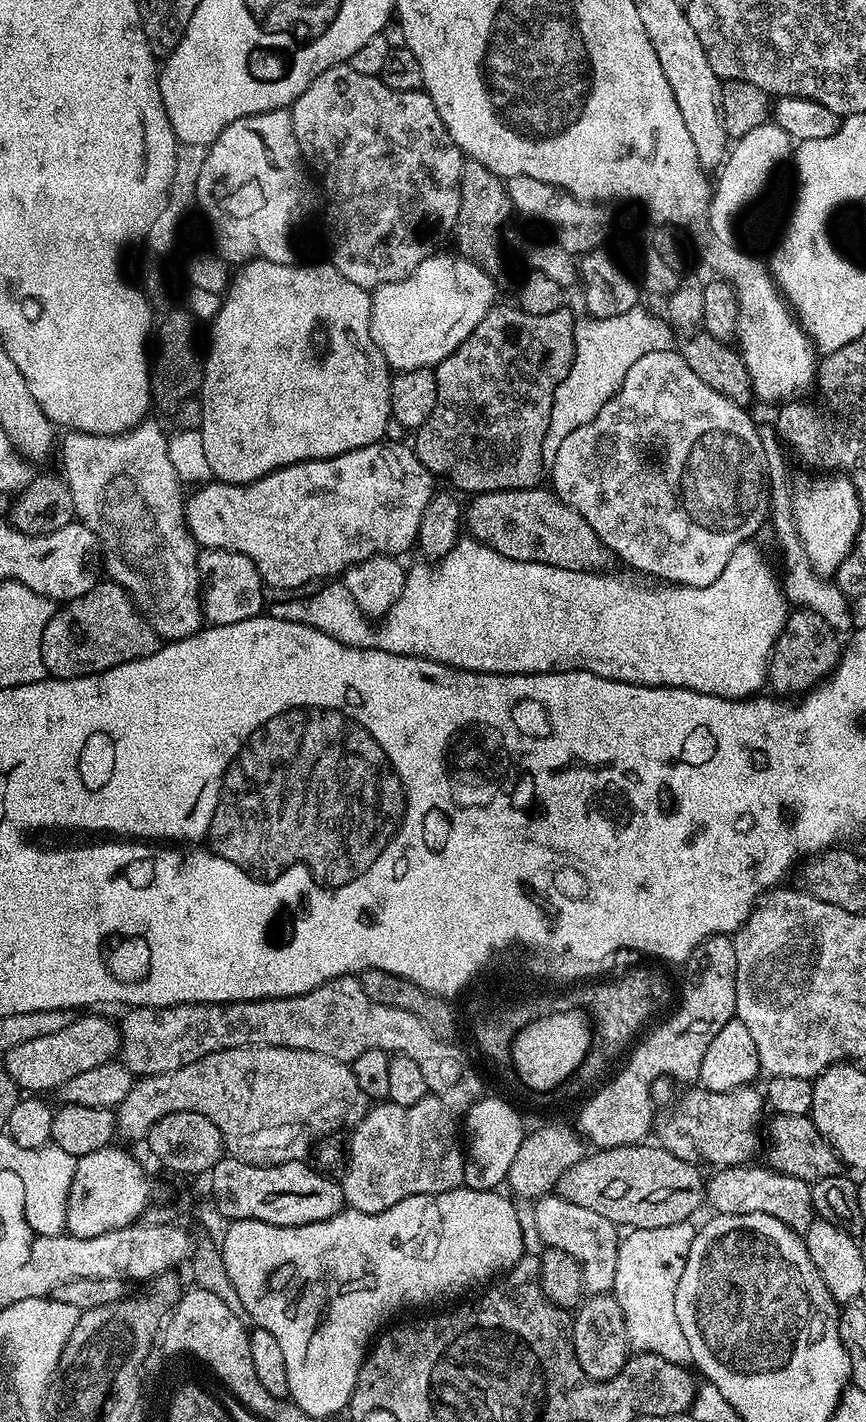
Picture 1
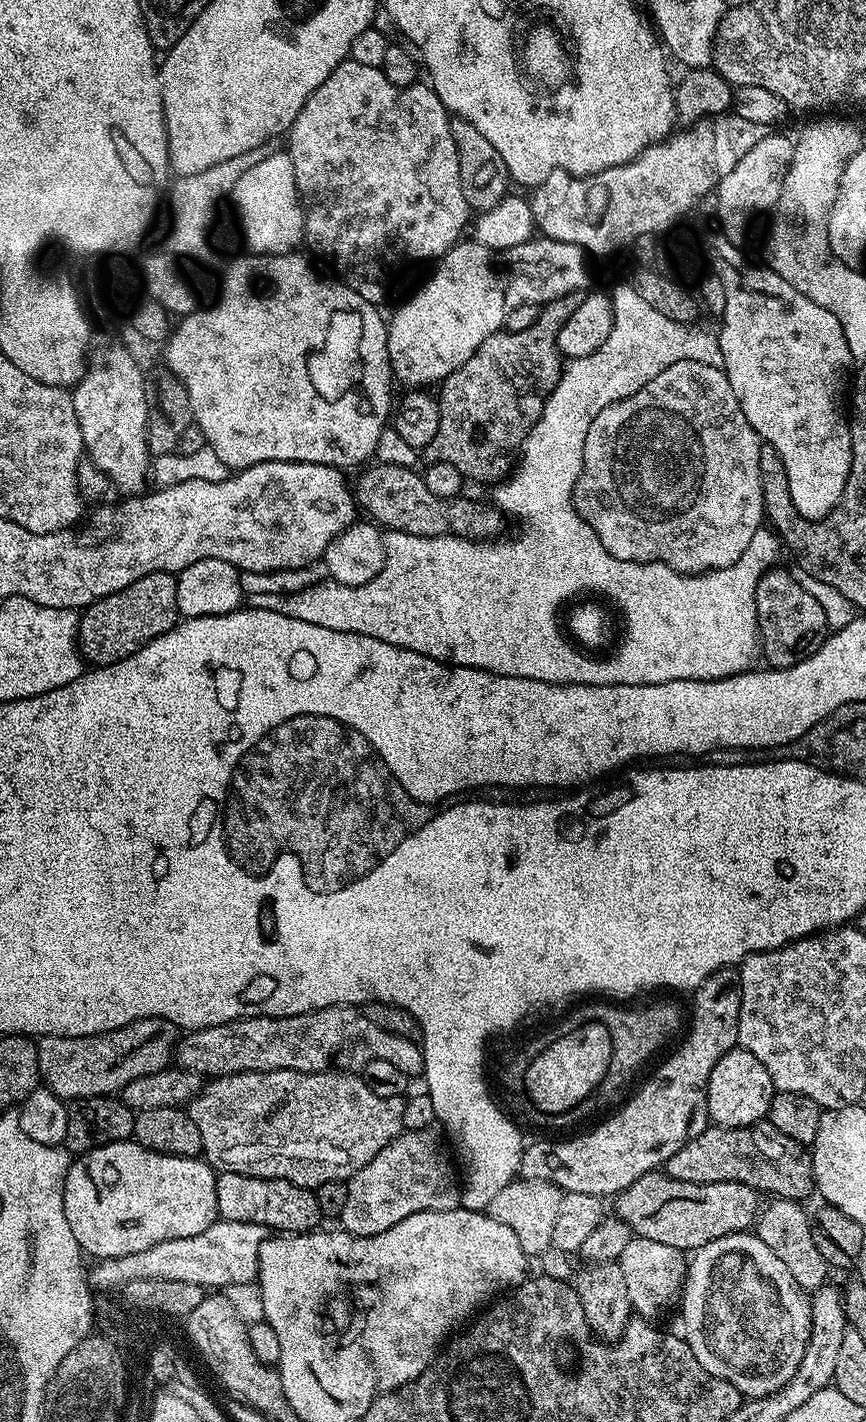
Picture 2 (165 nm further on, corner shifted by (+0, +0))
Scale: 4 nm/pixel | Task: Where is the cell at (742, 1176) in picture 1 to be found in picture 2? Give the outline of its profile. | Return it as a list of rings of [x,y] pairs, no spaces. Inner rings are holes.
[[[769,1199],[756,1218],[754,1231],[758,1238],[762,1238],[762,1242],[766,1242],[766,1246],[770,1246],[770,1250],[774,1250],[774,1254],[778,1254],[778,1258],[782,1258],[782,1262],[786,1262],[786,1270],[790,1270],[791,1277],[798,1282],[800,1288],[813,1292],[827,1281],[830,1265],[815,1245],[813,1221],[810,1212],[804,1207],[799,1200]]]

